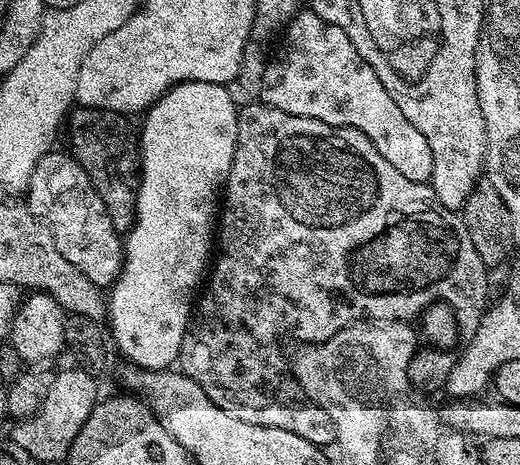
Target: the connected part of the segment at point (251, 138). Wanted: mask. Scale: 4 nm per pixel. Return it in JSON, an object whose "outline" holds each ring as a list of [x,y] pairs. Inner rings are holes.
{"outline":[[[255,102],[241,107],[239,111],[237,111],[236,121],[238,122],[238,138],[236,139],[236,149],[234,150],[234,162],[230,166],[230,174],[222,189],[222,211],[218,216],[218,247],[214,252],[214,263],[211,265],[210,275],[206,280],[206,287],[199,293],[198,299],[195,301],[192,319],[188,321],[186,334],[182,338],[178,368],[179,371],[185,372],[190,378],[194,378],[194,382],[198,382],[198,386],[202,386],[202,390],[206,390],[206,394],[209,398],[218,406],[222,406],[222,410],[226,414],[234,414],[234,418],[242,418],[242,422],[250,422],[251,424],[266,426],[267,428],[290,430],[292,436],[306,438],[316,444],[321,440],[323,445],[332,446],[336,443],[336,427],[333,426],[332,419],[328,414],[322,412],[317,404],[307,399],[296,377],[293,375],[288,356],[287,354],[285,356],[282,348],[284,335],[286,335],[287,332],[296,332],[297,338],[304,340],[300,342],[303,342],[305,345],[321,344],[330,338],[334,338],[334,334],[338,334],[343,328],[355,325],[357,322],[412,322],[415,321],[415,316],[416,319],[423,317],[424,311],[428,309],[429,304],[441,303],[448,304],[452,307],[452,313],[456,316],[456,326],[459,335],[462,334],[464,338],[471,338],[478,330],[480,320],[484,317],[484,310],[490,303],[490,297],[488,297],[488,276],[490,276],[490,272],[487,268],[474,268],[474,266],[484,266],[484,263],[482,262],[482,258],[474,258],[474,248],[470,248],[470,234],[466,234],[463,215],[461,215],[459,211],[442,206],[441,203],[438,202],[434,190],[428,184],[410,182],[410,178],[405,178],[402,174],[398,174],[398,170],[394,170],[394,166],[390,166],[390,162],[386,162],[386,158],[382,158],[382,154],[378,154],[374,142],[370,142],[370,138],[366,138],[366,134],[362,134],[357,128],[348,128],[348,142],[346,142],[346,144],[344,144],[344,140],[338,140],[336,144],[334,144],[334,140],[332,140],[332,142],[326,146],[326,140],[324,140],[324,138],[326,138],[326,125],[328,125],[326,122],[320,122],[320,126],[318,126],[318,121],[314,118],[302,118],[294,114],[286,114],[282,110],[271,108],[268,104],[263,102]],[[317,430],[324,434],[323,438],[319,438],[319,435],[316,434]]]}

